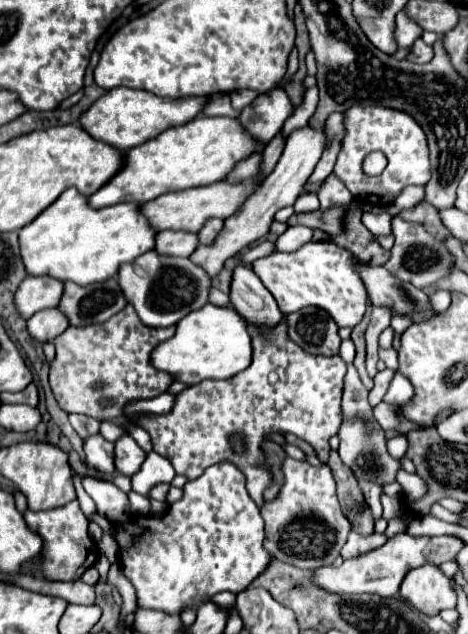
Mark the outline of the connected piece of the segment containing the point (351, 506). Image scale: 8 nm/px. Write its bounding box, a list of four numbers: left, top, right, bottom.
[328,451,374,535]

